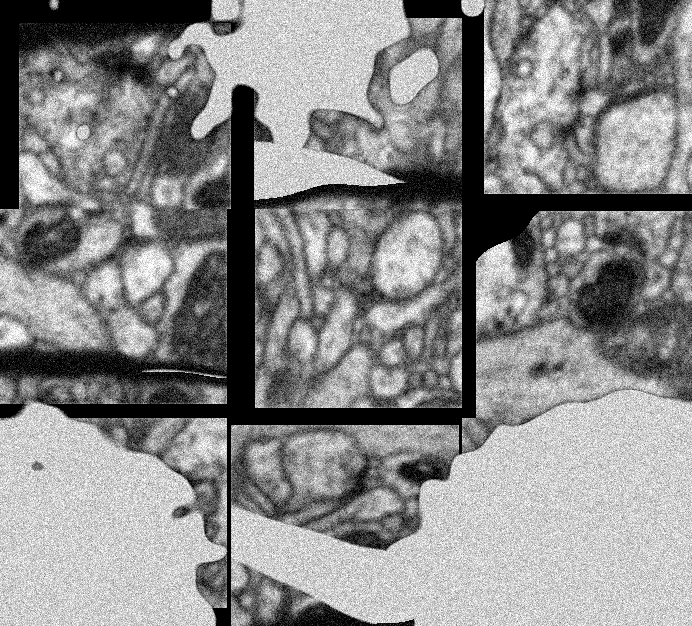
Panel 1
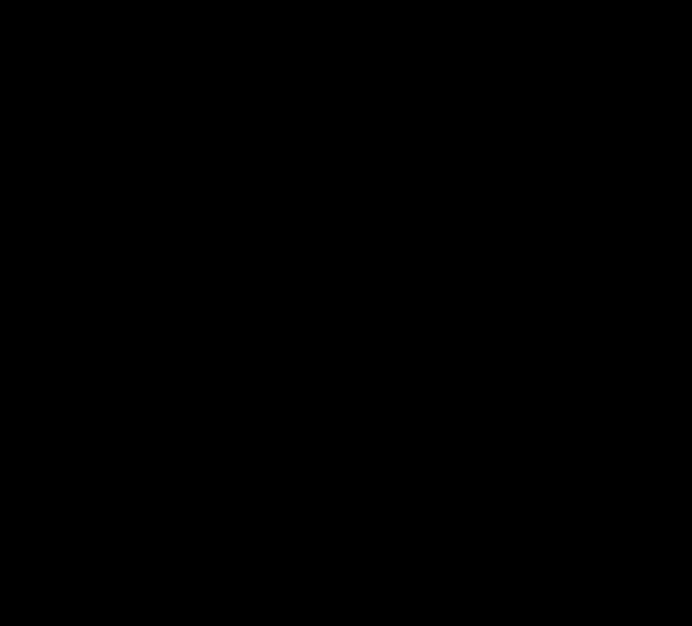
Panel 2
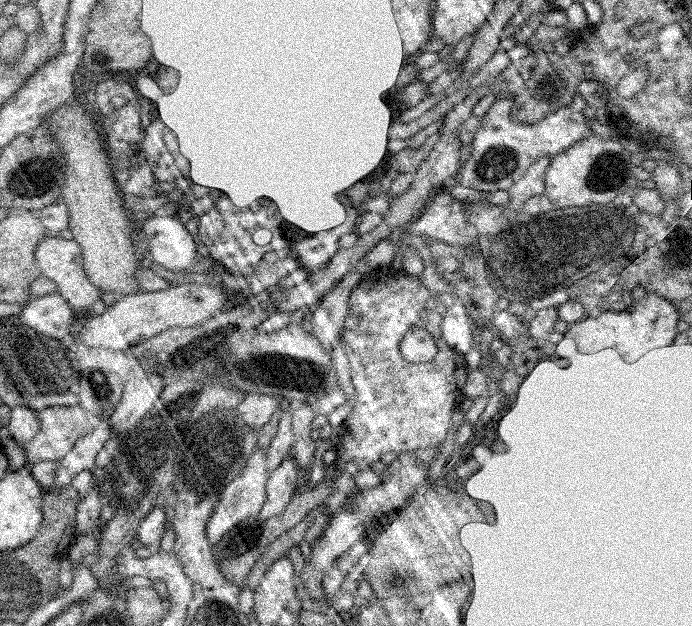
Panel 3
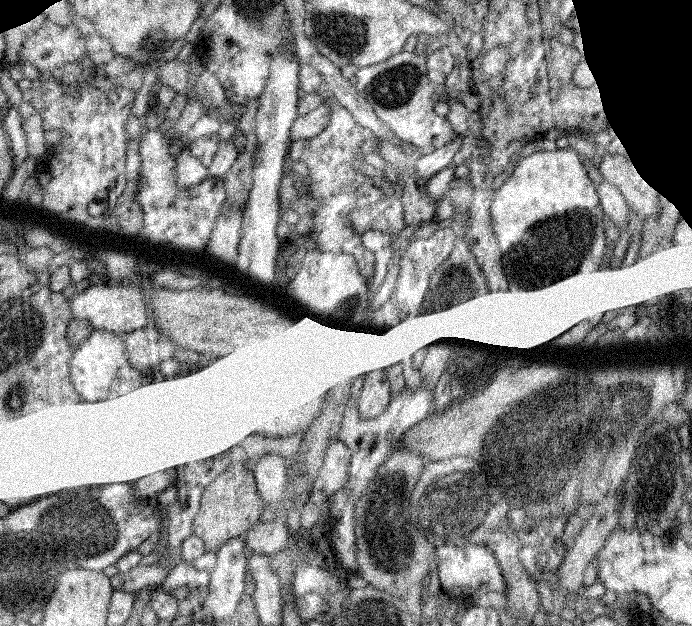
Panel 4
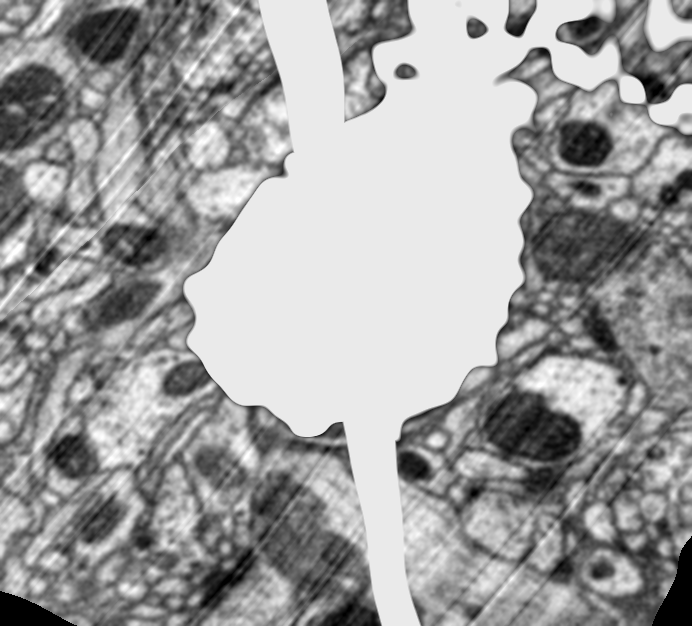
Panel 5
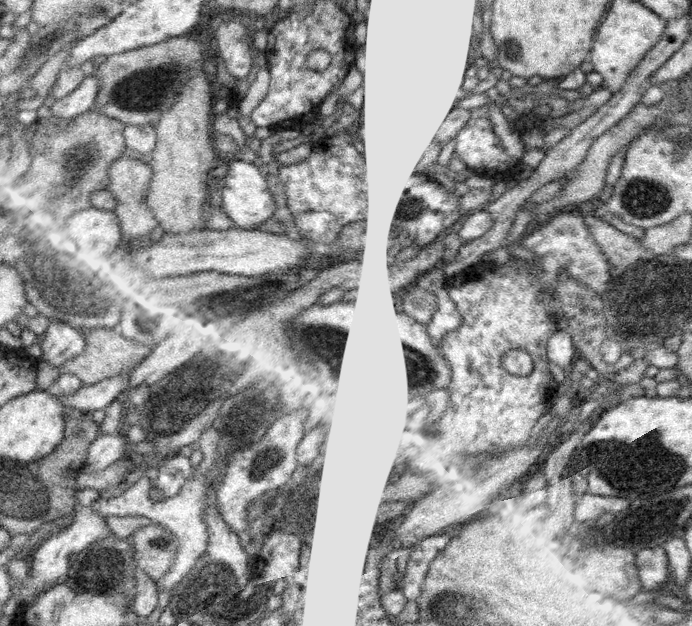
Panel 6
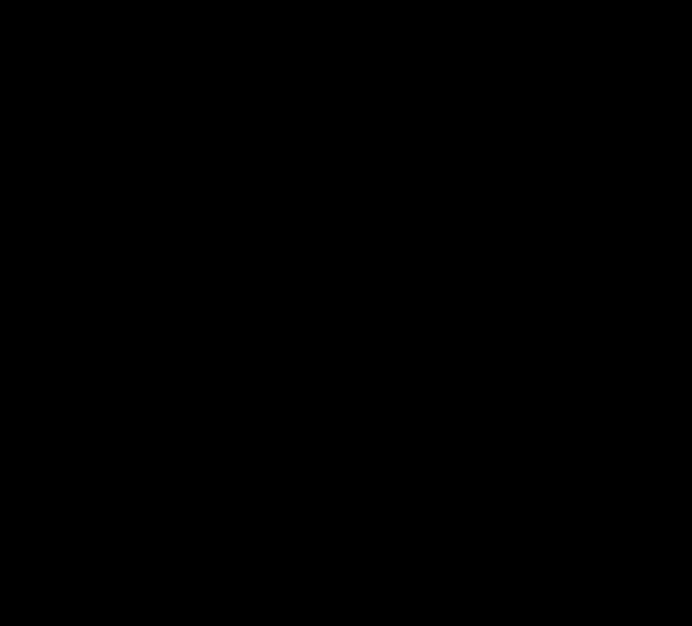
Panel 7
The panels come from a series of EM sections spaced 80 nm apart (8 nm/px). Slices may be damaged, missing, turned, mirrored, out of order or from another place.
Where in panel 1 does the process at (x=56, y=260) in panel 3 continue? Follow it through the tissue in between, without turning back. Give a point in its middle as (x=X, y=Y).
(x=103, y=286)

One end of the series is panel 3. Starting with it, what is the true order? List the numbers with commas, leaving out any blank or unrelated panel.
3, 6, 5, 1, 4

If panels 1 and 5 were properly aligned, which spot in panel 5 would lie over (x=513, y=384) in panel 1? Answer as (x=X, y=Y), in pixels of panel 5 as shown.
(x=501, y=616)

